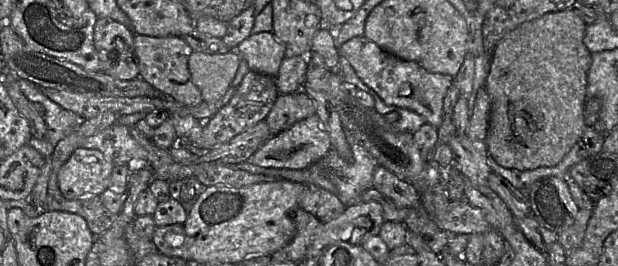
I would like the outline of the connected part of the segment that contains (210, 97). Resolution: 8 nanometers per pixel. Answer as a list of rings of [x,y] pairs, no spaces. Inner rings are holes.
[[[193,51],[188,68],[193,83],[199,88],[203,102],[216,104],[230,88],[240,63],[237,51],[206,54]]]

